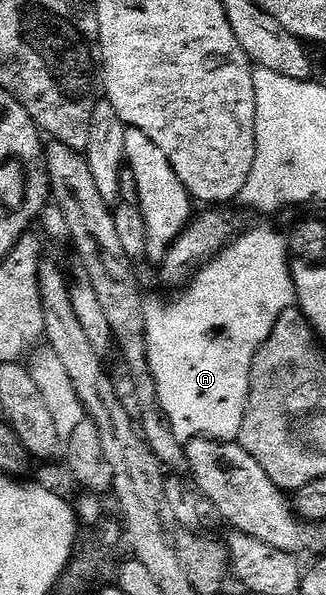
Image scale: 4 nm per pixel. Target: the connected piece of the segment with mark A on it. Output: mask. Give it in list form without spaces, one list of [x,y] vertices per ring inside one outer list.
[[[251,228],[242,231],[208,264],[202,264],[178,300],[164,304],[161,300],[150,299],[145,306],[149,369],[159,385],[157,396],[161,400],[161,409],[171,422],[171,430],[175,430],[182,442],[191,441],[197,436],[237,440],[249,401],[249,371],[255,354],[271,334],[279,314],[294,307],[297,298],[291,249],[286,237],[281,237],[273,228]]]

